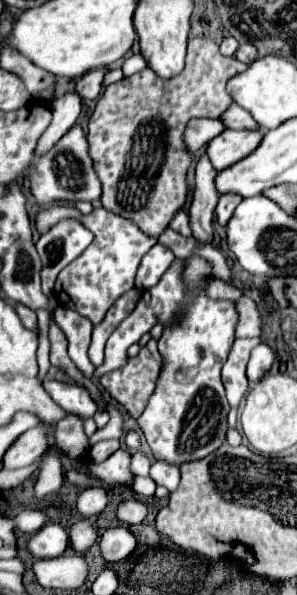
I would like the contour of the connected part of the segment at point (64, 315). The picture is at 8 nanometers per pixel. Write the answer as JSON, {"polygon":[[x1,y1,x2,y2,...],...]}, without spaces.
{"polygon":[[61,305,55,309,55,321,69,341,69,359,87,379,91,379,95,373,95,365,87,359,87,351,91,347,93,323,83,315,79,315,77,311,65,309]]}

